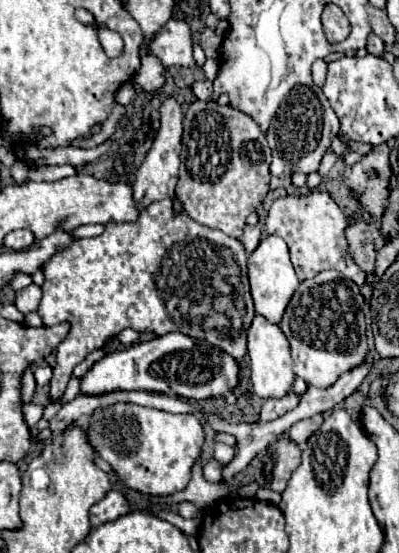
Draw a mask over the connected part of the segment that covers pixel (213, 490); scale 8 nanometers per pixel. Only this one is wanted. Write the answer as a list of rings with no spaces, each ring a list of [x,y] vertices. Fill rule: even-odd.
[[[197,459],[197,463],[191,469],[191,483],[185,487],[185,491],[175,493],[171,497],[149,497],[149,501],[151,503],[181,503],[181,501],[191,501],[197,509],[207,509],[215,501],[233,495],[241,487],[243,487],[243,483],[229,485],[225,482],[209,483],[209,481],[205,481],[203,469],[201,469],[201,461]]]

